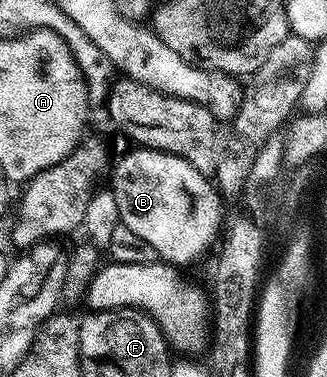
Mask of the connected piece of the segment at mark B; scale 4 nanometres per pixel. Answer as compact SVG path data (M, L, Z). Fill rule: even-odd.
M142 146L133 150L137 151L127 152L111 167L111 190L119 205L120 226L151 245L158 260L170 265L195 262L213 242L218 242L223 227L223 200L216 186L210 176L183 161L183 157Z

